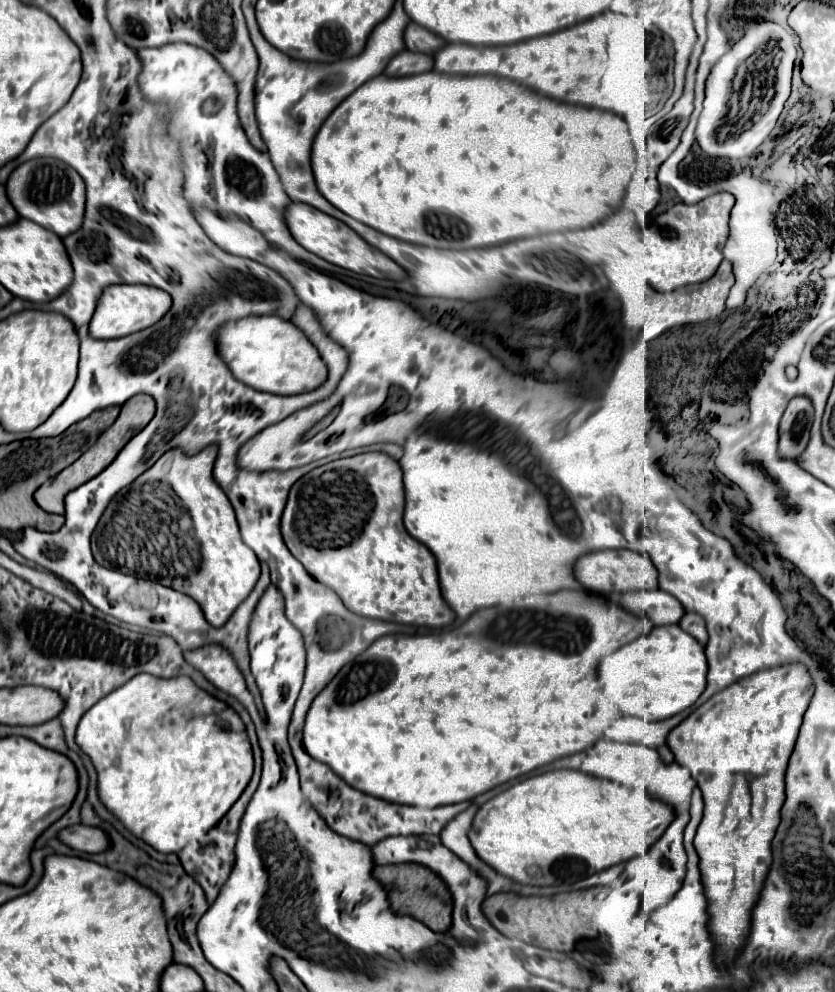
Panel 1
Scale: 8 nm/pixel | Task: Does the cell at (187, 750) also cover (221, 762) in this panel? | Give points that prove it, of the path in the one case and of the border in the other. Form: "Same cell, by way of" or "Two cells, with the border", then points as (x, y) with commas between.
Same cell, by way of (202, 762)

